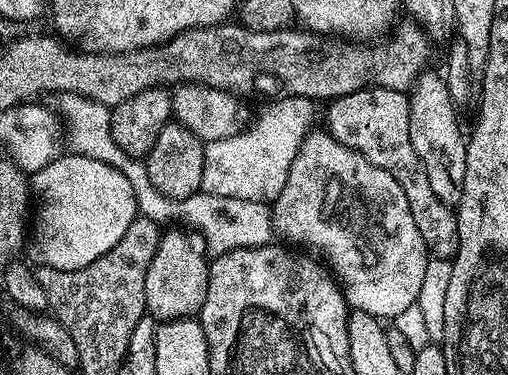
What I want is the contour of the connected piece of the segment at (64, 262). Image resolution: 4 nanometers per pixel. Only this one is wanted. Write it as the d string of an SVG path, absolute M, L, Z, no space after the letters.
M57 154L56 158L31 176L30 191L34 203L36 199L36 216L32 219L32 240L28 243L28 251L32 254L33 264L50 269L86 269L86 265L98 261L102 253L110 253L110 249L122 241L122 233L126 233L126 229L130 229L138 217L134 188L130 186L130 181L126 181L118 169L102 161L94 161L94 157Z

